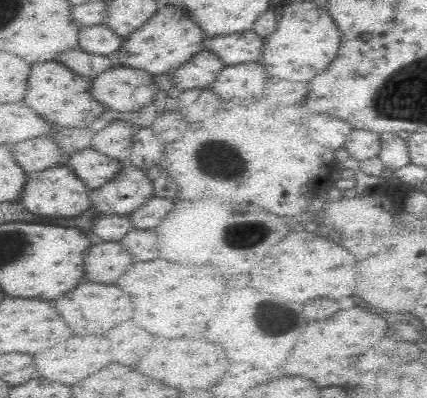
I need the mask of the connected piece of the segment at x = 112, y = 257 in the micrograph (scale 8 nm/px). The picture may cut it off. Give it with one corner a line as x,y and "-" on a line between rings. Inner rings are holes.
94,241
86,249
82,265
86,281
112,285
132,265
132,255
120,242

